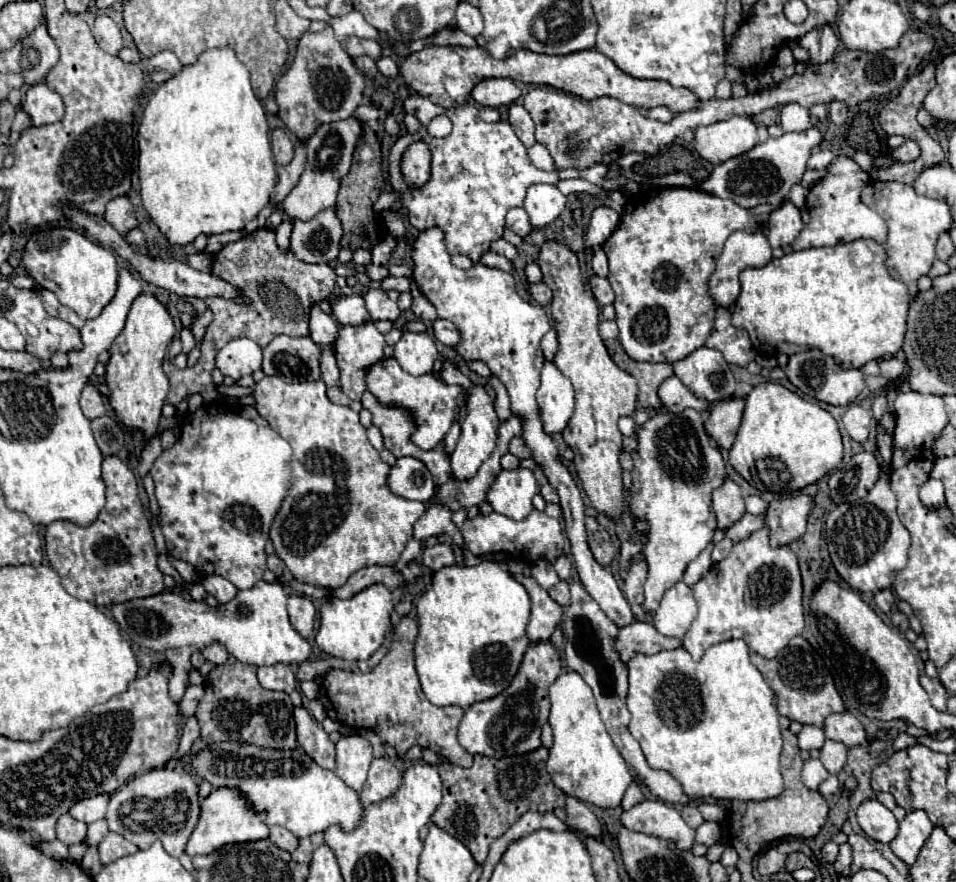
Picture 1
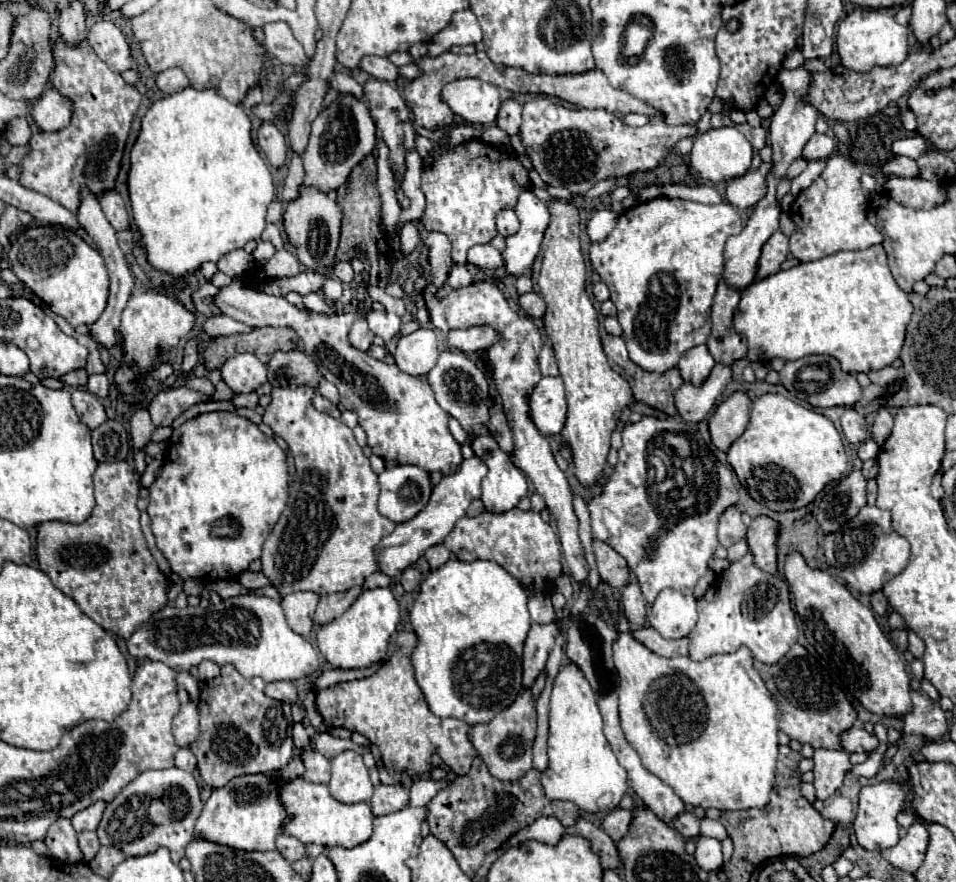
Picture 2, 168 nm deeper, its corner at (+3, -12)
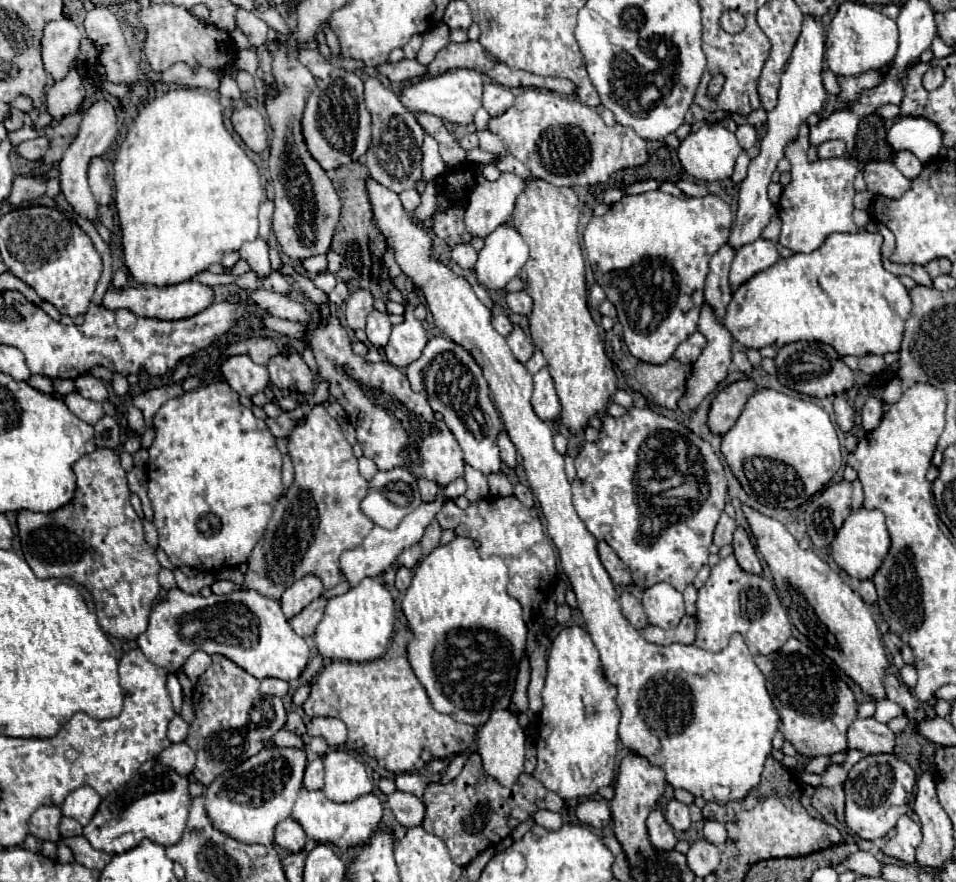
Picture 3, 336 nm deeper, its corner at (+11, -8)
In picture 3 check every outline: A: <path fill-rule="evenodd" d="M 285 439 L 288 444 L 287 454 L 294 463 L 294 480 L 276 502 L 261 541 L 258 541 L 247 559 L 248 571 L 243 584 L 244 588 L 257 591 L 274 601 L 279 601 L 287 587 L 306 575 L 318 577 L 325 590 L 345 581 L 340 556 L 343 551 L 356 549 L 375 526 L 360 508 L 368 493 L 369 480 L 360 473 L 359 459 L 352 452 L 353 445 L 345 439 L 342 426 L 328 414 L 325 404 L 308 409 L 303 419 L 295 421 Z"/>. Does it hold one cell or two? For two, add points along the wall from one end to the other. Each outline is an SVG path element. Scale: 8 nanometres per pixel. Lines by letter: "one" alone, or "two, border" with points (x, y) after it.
A: one

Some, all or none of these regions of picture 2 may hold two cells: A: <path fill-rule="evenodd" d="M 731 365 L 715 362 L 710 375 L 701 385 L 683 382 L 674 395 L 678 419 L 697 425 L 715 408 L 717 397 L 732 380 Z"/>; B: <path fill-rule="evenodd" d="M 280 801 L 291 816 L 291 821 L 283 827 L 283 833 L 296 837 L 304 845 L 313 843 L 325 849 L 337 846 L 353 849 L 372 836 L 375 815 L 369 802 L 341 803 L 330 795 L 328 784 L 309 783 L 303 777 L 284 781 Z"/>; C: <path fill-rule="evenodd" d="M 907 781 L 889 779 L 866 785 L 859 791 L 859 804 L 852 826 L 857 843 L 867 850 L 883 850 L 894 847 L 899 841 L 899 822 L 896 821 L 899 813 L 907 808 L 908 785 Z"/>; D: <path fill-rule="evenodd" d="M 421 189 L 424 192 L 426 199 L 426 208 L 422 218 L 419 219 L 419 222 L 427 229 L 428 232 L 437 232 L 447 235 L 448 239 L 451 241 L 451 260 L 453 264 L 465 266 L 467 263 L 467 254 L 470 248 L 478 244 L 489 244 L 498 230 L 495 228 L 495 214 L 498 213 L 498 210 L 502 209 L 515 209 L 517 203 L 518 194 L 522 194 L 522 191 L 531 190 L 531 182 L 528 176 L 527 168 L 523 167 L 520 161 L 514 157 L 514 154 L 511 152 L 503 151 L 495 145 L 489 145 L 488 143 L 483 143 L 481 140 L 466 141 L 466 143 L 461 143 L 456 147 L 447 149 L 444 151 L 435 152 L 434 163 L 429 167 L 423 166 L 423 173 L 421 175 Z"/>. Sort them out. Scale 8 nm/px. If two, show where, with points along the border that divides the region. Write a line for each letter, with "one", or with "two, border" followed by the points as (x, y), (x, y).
A: one
B: one
C: one
D: one

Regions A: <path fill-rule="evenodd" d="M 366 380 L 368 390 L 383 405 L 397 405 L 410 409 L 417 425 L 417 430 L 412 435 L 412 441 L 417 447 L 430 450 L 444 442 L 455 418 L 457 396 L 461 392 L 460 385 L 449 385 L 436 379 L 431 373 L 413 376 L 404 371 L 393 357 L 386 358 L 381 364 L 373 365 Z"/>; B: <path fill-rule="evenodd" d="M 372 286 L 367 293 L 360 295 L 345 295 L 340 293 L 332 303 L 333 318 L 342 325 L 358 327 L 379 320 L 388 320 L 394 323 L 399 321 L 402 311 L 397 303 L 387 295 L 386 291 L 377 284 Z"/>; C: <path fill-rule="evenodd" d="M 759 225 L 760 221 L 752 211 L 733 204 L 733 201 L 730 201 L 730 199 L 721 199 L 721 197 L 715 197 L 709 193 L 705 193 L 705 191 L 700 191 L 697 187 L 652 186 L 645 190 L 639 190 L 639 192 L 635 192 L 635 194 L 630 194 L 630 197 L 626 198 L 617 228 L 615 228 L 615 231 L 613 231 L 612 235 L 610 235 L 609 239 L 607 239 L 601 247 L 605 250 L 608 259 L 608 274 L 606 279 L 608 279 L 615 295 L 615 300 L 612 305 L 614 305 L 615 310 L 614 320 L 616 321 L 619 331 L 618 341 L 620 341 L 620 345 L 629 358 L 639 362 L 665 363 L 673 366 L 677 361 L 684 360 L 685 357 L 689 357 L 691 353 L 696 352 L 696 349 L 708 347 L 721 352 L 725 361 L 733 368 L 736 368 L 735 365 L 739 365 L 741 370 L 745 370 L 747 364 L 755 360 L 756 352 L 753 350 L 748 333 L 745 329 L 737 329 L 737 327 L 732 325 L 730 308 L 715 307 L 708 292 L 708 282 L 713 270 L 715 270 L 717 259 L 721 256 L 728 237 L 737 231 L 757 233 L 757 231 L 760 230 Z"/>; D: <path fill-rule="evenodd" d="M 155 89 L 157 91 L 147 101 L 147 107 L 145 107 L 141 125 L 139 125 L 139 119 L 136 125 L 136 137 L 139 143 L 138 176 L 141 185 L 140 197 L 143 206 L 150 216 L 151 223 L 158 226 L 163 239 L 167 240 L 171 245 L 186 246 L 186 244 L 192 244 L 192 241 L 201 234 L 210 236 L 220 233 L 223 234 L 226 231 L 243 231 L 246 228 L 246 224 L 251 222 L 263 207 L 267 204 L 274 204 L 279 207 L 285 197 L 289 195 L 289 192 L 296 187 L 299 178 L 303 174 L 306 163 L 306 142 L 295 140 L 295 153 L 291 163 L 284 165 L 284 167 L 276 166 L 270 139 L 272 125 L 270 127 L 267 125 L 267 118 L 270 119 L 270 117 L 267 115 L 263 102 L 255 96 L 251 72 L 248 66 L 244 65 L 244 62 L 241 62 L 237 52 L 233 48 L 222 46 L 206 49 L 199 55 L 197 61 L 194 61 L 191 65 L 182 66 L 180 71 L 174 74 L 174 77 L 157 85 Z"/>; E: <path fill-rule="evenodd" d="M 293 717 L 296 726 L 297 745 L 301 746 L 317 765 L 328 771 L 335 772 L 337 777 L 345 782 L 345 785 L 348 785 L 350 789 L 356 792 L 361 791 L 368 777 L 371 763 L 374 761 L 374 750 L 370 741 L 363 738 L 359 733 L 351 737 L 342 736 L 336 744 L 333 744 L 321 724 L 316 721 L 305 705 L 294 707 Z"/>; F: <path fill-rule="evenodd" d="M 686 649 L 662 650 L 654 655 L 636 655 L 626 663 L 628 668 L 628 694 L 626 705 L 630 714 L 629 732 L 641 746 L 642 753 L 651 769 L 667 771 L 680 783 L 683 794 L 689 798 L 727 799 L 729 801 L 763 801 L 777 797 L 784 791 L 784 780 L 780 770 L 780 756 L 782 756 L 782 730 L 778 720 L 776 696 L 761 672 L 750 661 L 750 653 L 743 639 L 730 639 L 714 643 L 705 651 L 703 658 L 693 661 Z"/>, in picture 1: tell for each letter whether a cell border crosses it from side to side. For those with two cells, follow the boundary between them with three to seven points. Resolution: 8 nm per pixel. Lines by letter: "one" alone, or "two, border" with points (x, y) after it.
A: one
B: two, border (363, 293), (366, 311), (372, 321)
C: two, border (716, 308), (713, 324), (704, 340), (704, 346)
D: two, border (277, 167), (275, 169), (277, 178), (269, 193), (270, 203)
E: two, border (336, 744), (335, 758), (334, 771)
F: one

